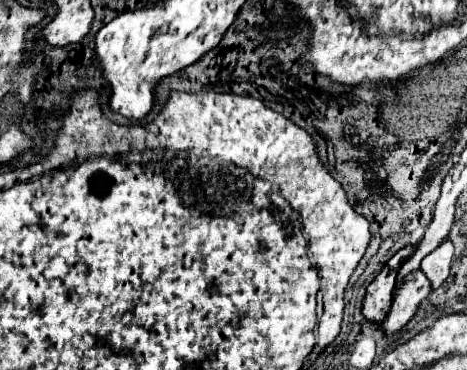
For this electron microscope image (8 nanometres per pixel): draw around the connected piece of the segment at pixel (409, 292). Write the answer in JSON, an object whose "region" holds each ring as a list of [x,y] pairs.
{"region":[[[414,271],[396,287],[394,297],[392,297],[392,307],[390,313],[382,325],[382,331],[386,337],[402,331],[408,321],[416,315],[420,303],[428,297],[430,293],[430,283],[426,281],[426,275],[422,271]]]}

